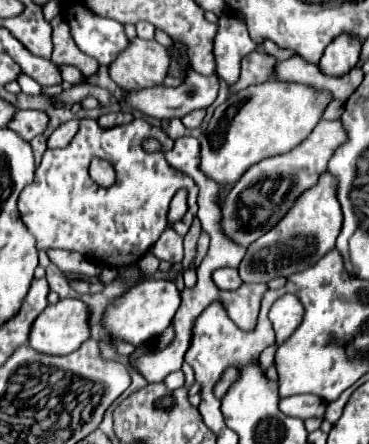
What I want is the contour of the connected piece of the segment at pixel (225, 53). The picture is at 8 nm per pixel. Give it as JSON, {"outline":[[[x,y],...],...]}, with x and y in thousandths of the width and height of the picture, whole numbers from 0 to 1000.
{"outline":[[[604,36],[591,45],[591,79],[580,88],[580,124],[591,169],[618,187],[640,187],[650,160],[629,160],[650,151],[656,128],[694,115],[683,83],[672,83],[669,61],[626,36]]]}

